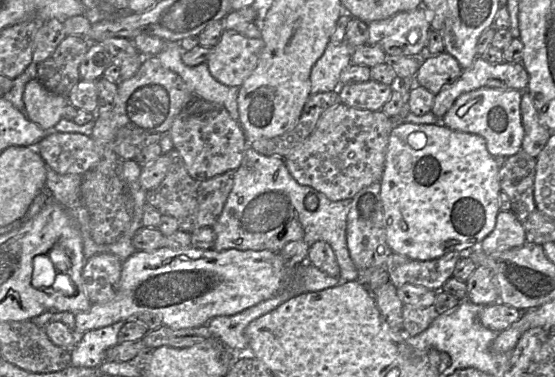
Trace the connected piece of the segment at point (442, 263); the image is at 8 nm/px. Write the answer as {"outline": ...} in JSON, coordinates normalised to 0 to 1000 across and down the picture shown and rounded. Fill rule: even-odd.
{"outline":[[[811,666],[782,690],[744,690],[706,671],[695,703],[703,748],[719,764],[728,753],[764,759],[795,772],[802,748],[818,727],[823,698],[832,687],[829,668]]]}

